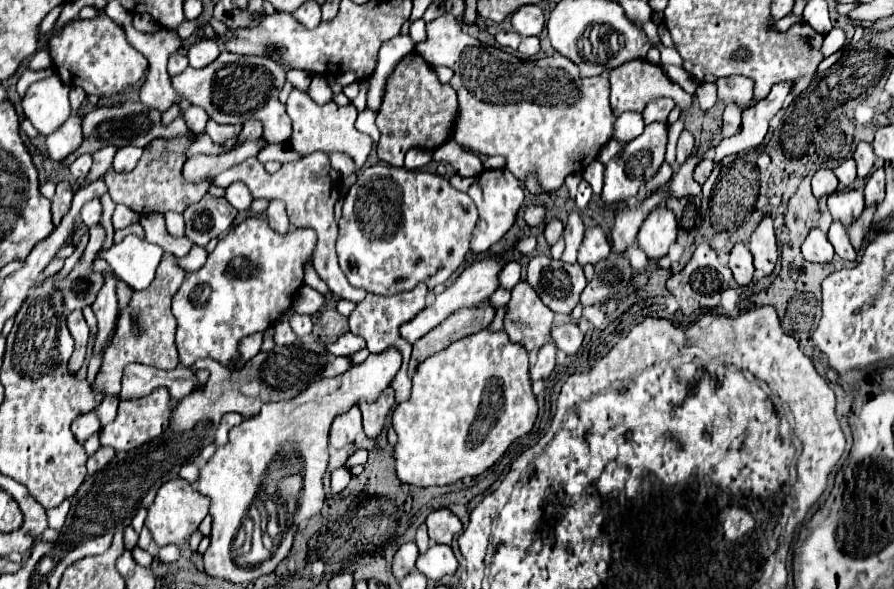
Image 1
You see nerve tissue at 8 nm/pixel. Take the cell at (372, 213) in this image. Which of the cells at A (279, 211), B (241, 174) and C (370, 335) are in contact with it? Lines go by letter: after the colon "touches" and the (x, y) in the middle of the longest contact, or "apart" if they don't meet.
A: apart
B: touches (341, 267)
C: touches (401, 291)

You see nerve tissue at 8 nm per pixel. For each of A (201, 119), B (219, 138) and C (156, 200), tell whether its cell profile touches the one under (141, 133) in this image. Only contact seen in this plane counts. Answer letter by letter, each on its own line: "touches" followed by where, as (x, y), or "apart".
A: touches (190, 128)
B: touches (212, 140)
C: touches (171, 138)

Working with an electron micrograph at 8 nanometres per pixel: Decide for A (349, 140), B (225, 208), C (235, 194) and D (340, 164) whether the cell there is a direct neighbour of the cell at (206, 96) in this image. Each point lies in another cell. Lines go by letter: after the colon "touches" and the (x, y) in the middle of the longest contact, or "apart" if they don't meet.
A: touches (291, 122)
B: apart
C: apart
D: apart

